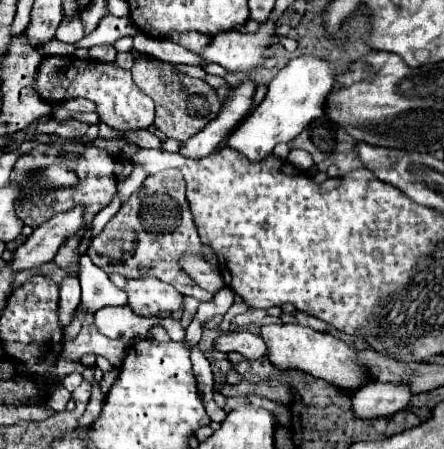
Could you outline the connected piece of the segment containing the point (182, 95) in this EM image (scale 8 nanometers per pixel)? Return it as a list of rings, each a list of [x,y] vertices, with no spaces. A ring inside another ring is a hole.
[[[133,52],[133,56],[135,56],[135,64],[131,68],[133,82],[153,98],[155,110],[157,110],[155,126],[167,138],[185,142],[191,136],[195,136],[197,132],[201,132],[203,126],[207,126],[213,118],[217,118],[223,102],[219,100],[215,88],[211,88],[205,80],[191,78],[191,76],[179,76],[173,72],[169,62],[161,62],[157,58],[149,58],[145,54]]]

